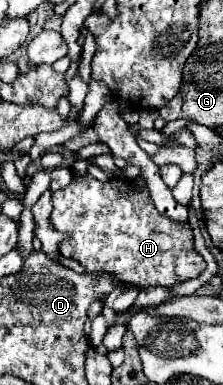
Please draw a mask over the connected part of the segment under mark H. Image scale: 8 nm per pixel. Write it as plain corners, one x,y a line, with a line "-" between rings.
76,175
66,189
52,193
52,205
52,227
70,235
60,243
60,255
78,261
88,273
106,273
138,287
168,287
194,279
206,269
202,255
194,251
190,227
160,215
148,191
136,191
126,179
102,183
90,175

